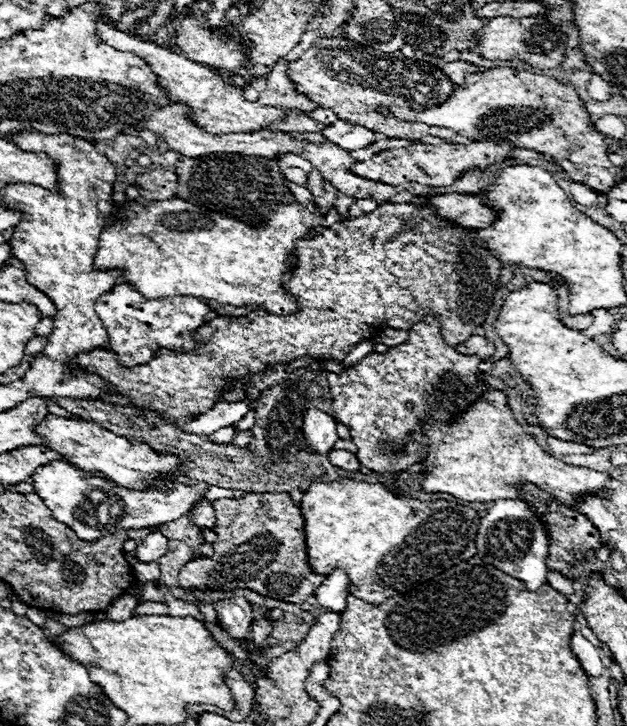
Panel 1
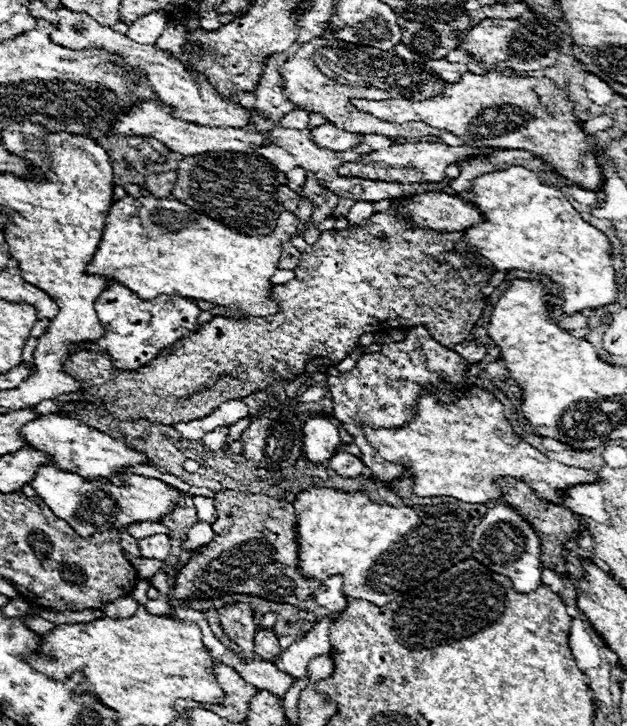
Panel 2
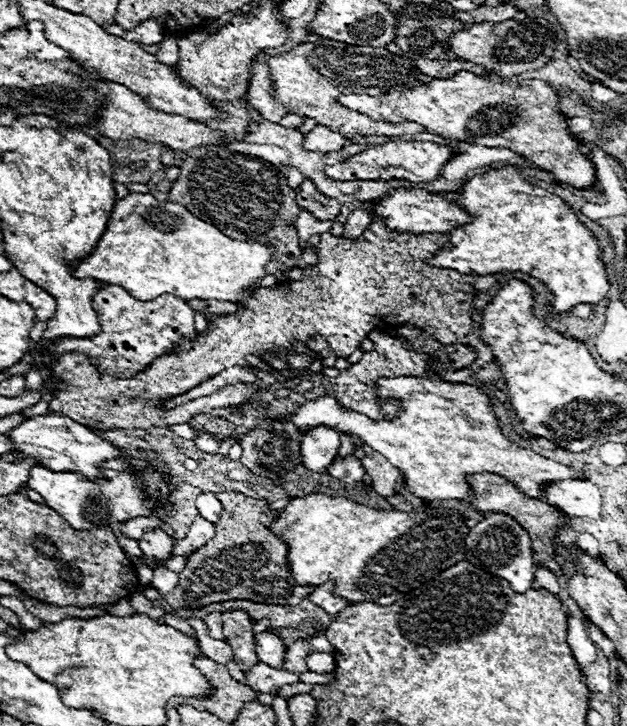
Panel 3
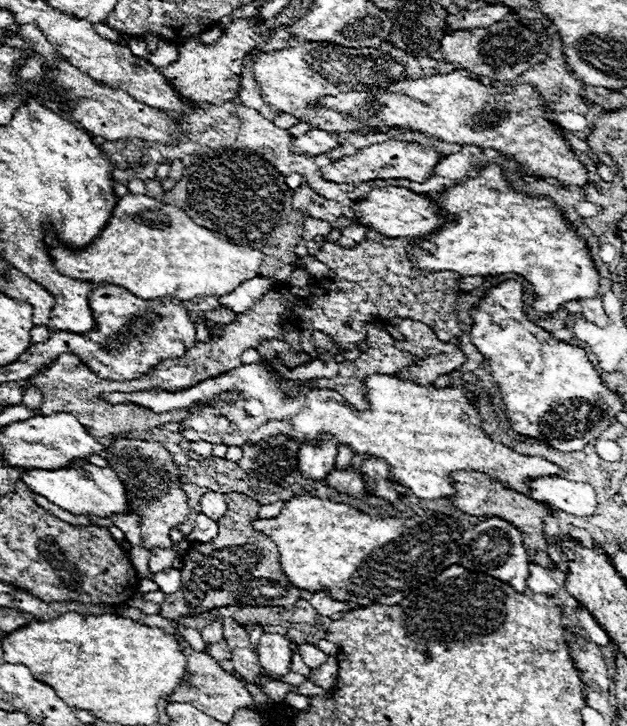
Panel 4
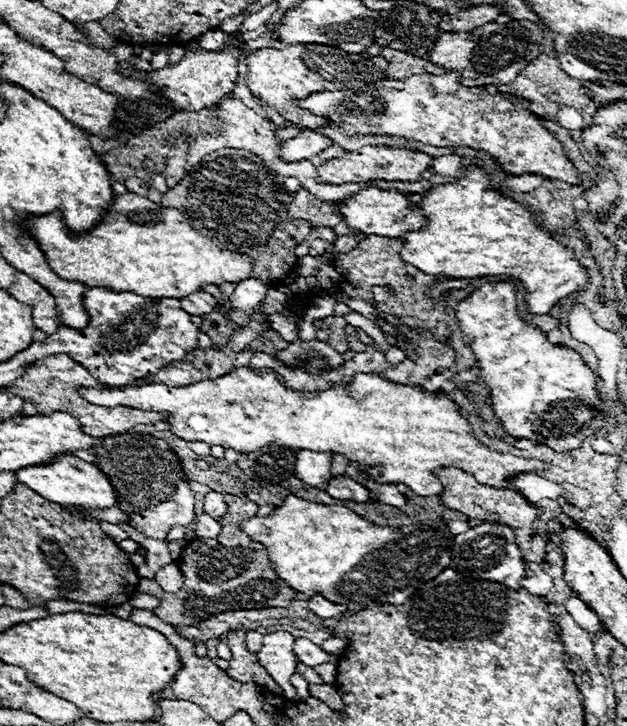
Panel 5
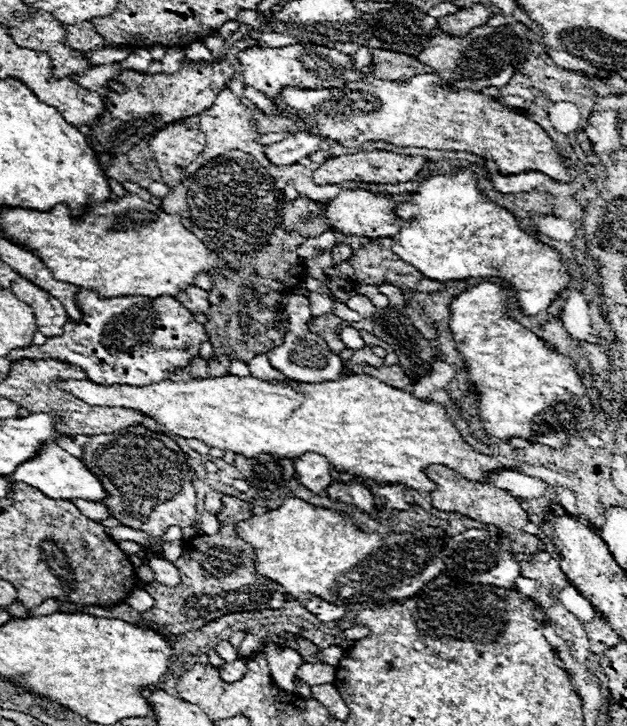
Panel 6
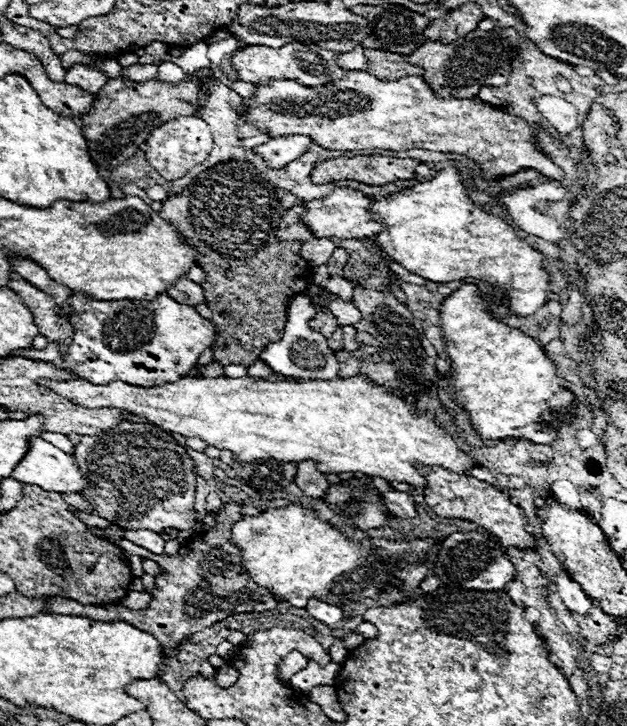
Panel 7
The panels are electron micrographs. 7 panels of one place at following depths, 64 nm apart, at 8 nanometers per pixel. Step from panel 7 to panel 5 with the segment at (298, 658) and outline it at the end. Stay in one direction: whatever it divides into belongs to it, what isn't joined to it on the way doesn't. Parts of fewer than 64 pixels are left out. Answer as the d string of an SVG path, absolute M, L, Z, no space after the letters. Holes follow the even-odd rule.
M274 632L266 634L262 648L258 650L258 660L266 668L266 672L280 684L284 690L284 698L292 702L302 702L296 694L296 688L290 684L290 676L296 672L296 654L292 650L294 638L290 632Z

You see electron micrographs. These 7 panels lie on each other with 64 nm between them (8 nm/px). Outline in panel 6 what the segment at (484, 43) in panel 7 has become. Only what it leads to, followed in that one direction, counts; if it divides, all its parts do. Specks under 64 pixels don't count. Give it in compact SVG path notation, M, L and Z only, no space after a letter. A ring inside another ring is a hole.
M520 22L504 24L504 26L478 26L466 36L436 34L416 58L432 66L436 74L442 80L446 80L454 90L470 88L474 92L480 92L482 88L488 86L496 86L496 88L506 86L514 76L516 68L532 52L530 44L534 40L536 40L534 32Z

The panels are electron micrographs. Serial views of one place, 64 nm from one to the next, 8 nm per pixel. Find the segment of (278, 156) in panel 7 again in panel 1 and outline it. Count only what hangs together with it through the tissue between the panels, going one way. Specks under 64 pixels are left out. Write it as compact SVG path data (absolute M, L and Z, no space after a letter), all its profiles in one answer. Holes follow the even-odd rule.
M338 120L336 124L330 124L320 134L344 150L360 150L360 148L374 144L372 130L366 130L364 126L358 126L352 122L342 122L342 120Z

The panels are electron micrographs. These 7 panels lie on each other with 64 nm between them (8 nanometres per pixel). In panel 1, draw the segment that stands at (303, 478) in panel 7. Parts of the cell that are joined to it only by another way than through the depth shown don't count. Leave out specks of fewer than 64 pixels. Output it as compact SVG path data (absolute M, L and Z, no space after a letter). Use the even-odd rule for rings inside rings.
M308 408L304 414L304 434L314 452L328 454L338 440L336 420L318 408Z

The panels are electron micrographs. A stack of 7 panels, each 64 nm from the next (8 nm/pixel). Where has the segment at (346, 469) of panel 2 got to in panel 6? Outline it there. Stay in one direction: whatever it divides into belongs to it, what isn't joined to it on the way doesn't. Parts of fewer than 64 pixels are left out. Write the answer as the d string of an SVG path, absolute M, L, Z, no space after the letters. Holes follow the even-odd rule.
M332 482L328 488L328 498L336 500L336 502L346 502L352 506L358 506L360 510L366 512L374 512L374 496L372 492L356 482Z

